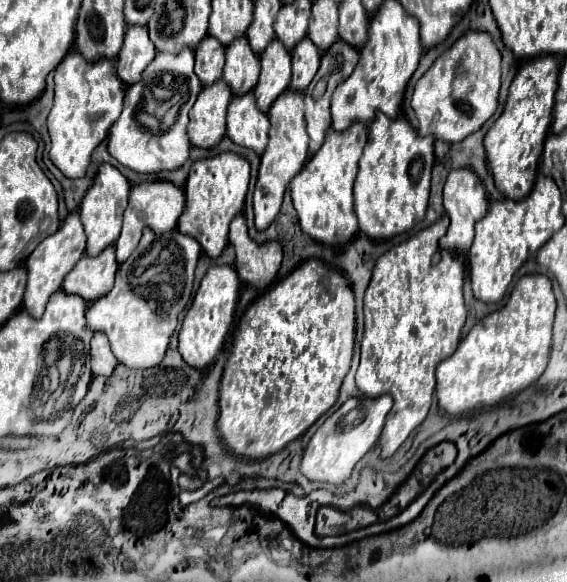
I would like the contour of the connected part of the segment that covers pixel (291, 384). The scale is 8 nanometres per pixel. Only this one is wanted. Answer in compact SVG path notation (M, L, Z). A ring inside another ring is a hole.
M308 259L284 281L258 297L240 319L220 383L218 431L228 449L236 457L246 459L270 457L298 439L320 415L324 415L336 403L340 385L350 369L354 331L352 287L340 271L326 267L318 259Z

